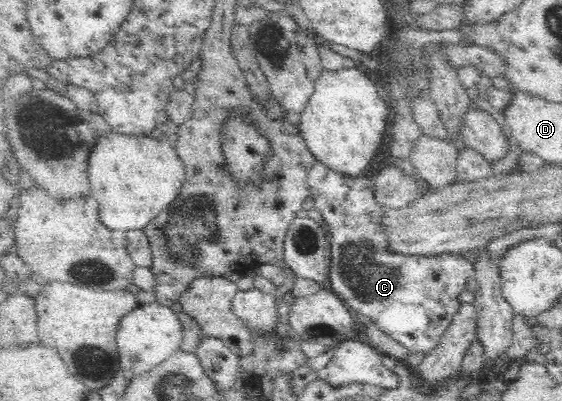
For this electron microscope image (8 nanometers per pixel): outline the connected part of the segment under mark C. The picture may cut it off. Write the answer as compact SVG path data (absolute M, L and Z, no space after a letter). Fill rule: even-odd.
M316 161L308 168L305 181L309 196L314 200L314 209L322 214L331 244L327 287L336 293L354 314L368 317L374 333L384 332L408 348L409 352L422 352L426 355L440 342L462 303L458 297L465 290L467 278L474 274L473 262L477 259L477 249L465 254L442 253L434 256L392 254L387 250L388 241L379 224L381 214L387 207L376 202L372 179L366 175L352 178L334 172L324 163Z

